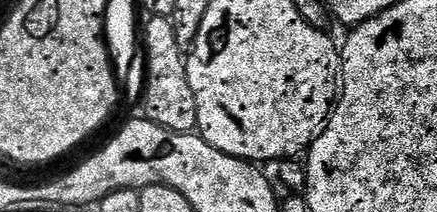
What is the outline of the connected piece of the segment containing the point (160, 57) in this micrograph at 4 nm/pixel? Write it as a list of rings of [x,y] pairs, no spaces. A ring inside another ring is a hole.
[[[151,16],[150,22],[145,22],[144,28],[140,33],[140,45],[144,50],[144,61],[146,57],[146,113],[145,120],[155,121],[160,127],[164,127],[168,131],[176,131],[177,133],[192,133],[198,128],[198,120],[196,119],[196,99],[192,95],[192,87],[188,83],[188,71],[186,70],[186,57],[184,51],[180,47],[180,43],[176,43],[176,31],[174,30],[174,22],[168,17]]]

